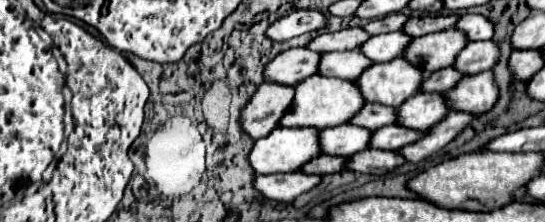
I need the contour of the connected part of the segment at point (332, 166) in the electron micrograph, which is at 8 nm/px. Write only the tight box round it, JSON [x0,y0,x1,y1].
[301,155,347,175]

